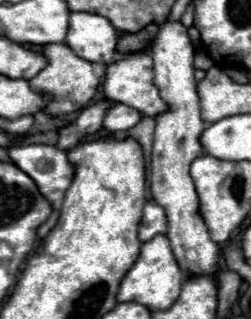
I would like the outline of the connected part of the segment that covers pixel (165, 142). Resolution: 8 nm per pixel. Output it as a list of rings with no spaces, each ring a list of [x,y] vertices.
[[[165,21],[159,29],[159,35],[151,47],[153,51],[153,75],[155,87],[159,89],[161,99],[167,103],[167,109],[159,113],[153,137],[153,153],[151,153],[151,195],[153,201],[165,209],[167,217],[167,237],[171,241],[173,255],[181,271],[197,275],[211,275],[219,269],[219,245],[211,241],[203,219],[199,217],[199,199],[195,193],[195,185],[189,175],[191,161],[203,155],[199,149],[199,133],[203,133],[205,123],[199,115],[199,97],[197,97],[197,81],[193,77],[193,55],[195,49],[187,35],[187,29],[175,21]]]

